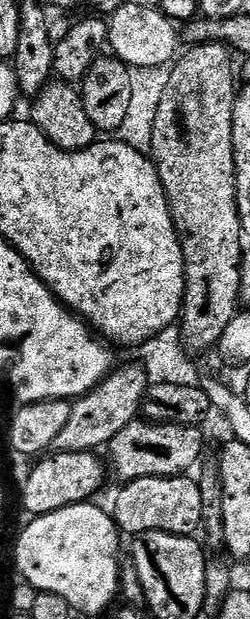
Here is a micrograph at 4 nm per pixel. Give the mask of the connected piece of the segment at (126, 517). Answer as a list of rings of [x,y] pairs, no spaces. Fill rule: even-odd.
[[[146,477],[125,483],[116,495],[114,518],[125,536],[135,537],[147,531],[165,531],[175,535],[192,535],[204,519],[204,495],[191,478]]]

